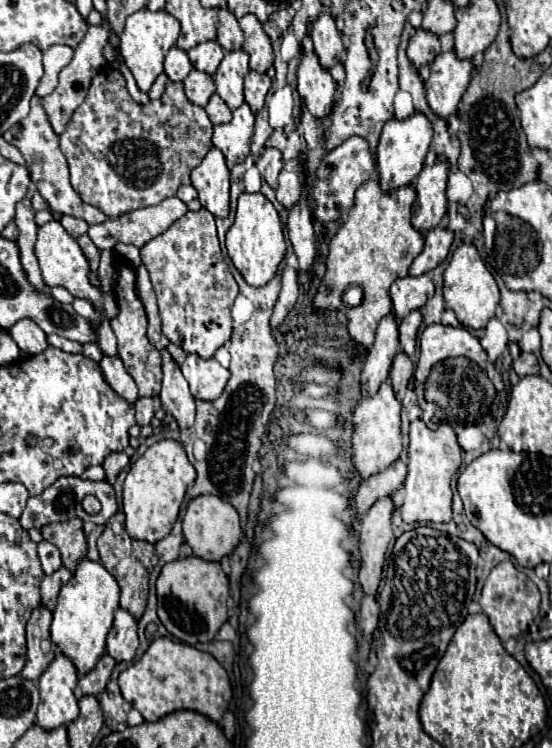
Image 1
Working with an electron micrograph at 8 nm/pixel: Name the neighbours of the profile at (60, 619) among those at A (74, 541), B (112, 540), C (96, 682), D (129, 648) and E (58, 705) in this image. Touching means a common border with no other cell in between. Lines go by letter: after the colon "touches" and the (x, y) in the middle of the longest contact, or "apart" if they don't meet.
A: touches (77, 563)
B: touches (115, 579)
C: touches (93, 666)
D: touches (110, 629)
E: touches (70, 659)

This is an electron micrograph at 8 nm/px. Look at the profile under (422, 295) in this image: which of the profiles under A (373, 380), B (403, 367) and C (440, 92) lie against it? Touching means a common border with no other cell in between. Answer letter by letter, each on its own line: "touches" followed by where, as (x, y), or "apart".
A: touches (395, 315)
B: apart
C: apart

